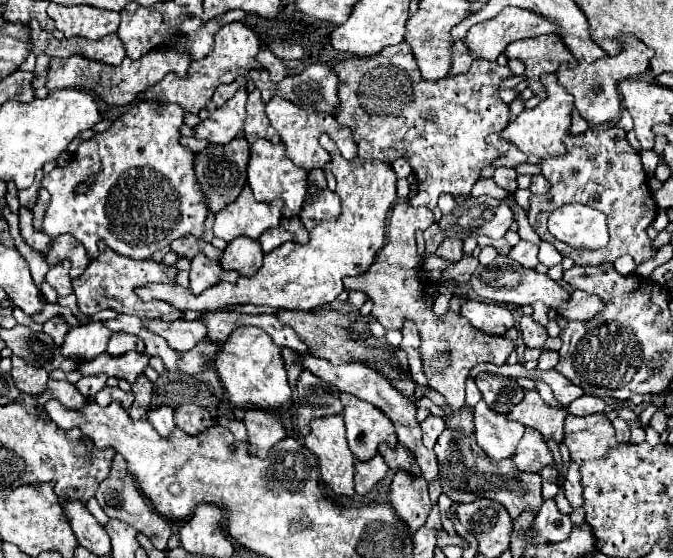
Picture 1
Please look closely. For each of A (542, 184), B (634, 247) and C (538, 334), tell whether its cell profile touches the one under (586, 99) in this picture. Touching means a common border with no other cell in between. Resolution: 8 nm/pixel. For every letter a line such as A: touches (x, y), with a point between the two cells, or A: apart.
A: apart
B: touches (601, 125)
C: apart

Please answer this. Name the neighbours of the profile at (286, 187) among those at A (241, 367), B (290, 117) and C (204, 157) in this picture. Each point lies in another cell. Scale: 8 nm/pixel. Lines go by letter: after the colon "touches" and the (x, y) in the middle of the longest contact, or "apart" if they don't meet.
A: apart
B: touches (291, 160)
C: touches (248, 163)

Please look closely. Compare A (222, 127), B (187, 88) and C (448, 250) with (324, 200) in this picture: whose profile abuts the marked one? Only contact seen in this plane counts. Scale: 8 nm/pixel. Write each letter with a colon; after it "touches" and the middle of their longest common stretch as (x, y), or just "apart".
A: apart
B: apart
C: apart

